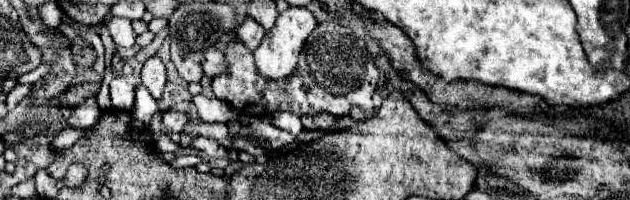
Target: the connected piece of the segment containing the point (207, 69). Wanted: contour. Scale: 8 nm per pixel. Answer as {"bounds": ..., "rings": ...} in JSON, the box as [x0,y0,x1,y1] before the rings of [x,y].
{"bounds":[201,48,227,78],"rings":[[[209,48],[209,50],[203,54],[203,58],[201,58],[201,66],[203,66],[203,72],[213,78],[213,76],[221,74],[221,72],[227,68],[227,60],[225,60],[225,56],[223,56],[221,50]]]}

